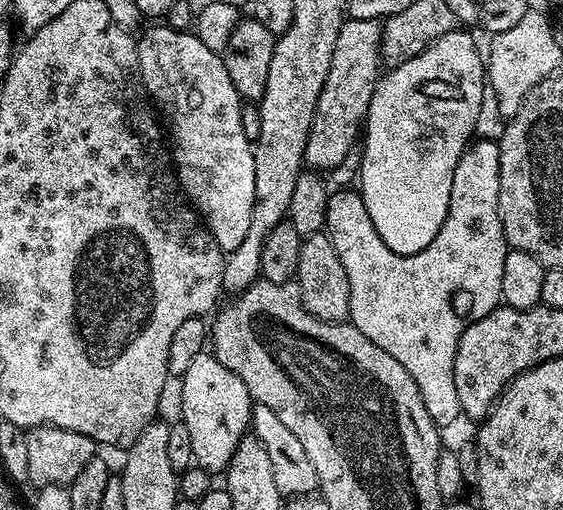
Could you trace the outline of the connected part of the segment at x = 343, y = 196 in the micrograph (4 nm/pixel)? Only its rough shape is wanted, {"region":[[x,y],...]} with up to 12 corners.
{"region":[[477,139],[423,251],[391,251],[356,188],[325,229],[348,320],[407,367],[438,427],[455,351],[502,304],[498,142]]}

